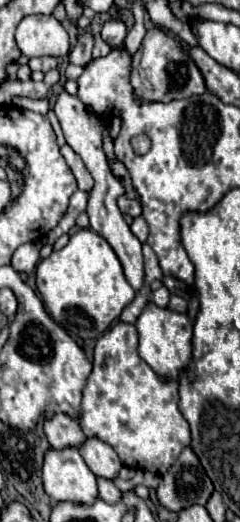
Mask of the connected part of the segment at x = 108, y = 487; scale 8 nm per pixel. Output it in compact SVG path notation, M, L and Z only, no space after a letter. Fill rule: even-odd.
M99 479L97 485L99 485L99 497L101 497L103 501L107 501L107 503L119 503L119 501L121 501L121 491L115 487L113 481L109 481L109 479Z

